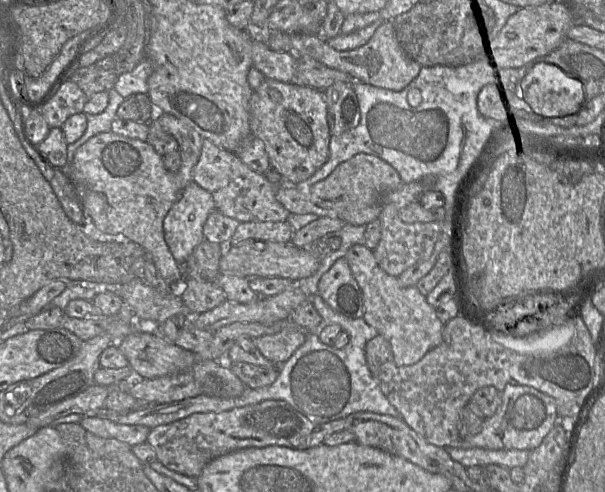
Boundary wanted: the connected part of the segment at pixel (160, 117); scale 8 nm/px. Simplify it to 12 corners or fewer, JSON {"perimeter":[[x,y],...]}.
{"perimeter":[[172,114],[169,172],[147,141],[109,131],[66,174],[99,233],[138,244],[168,285],[184,272],[163,223],[193,181],[203,138]]}

